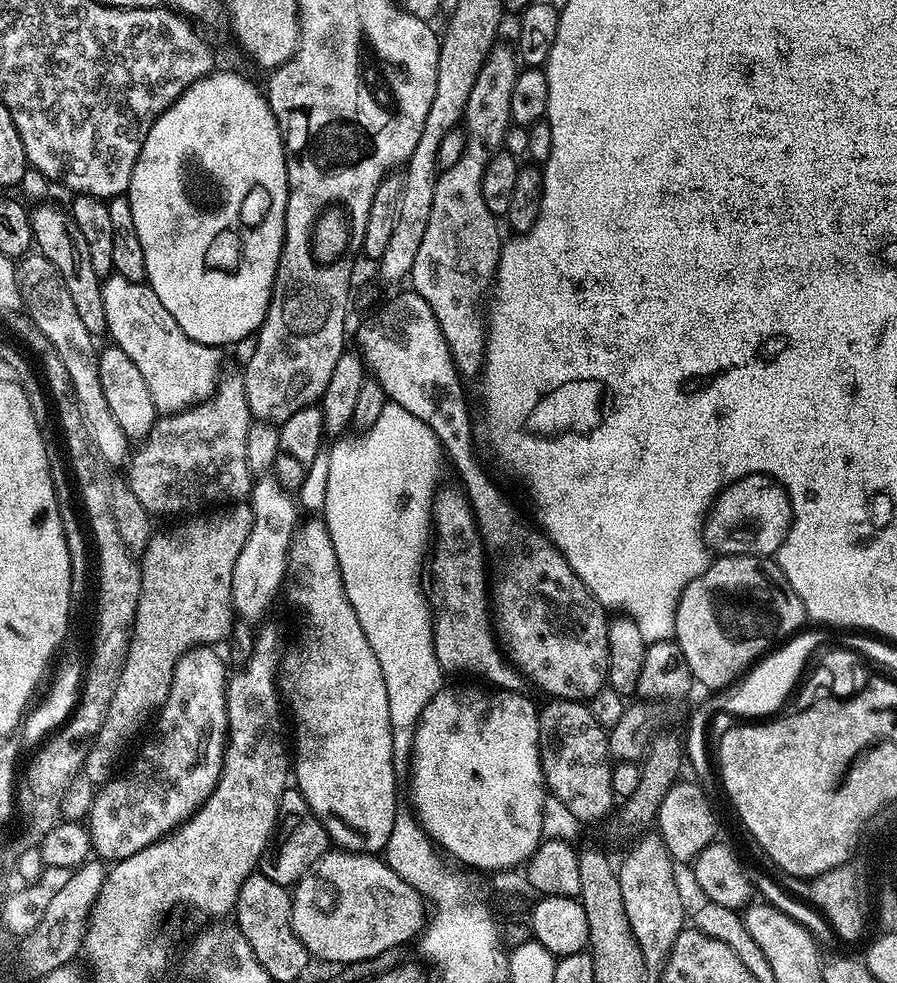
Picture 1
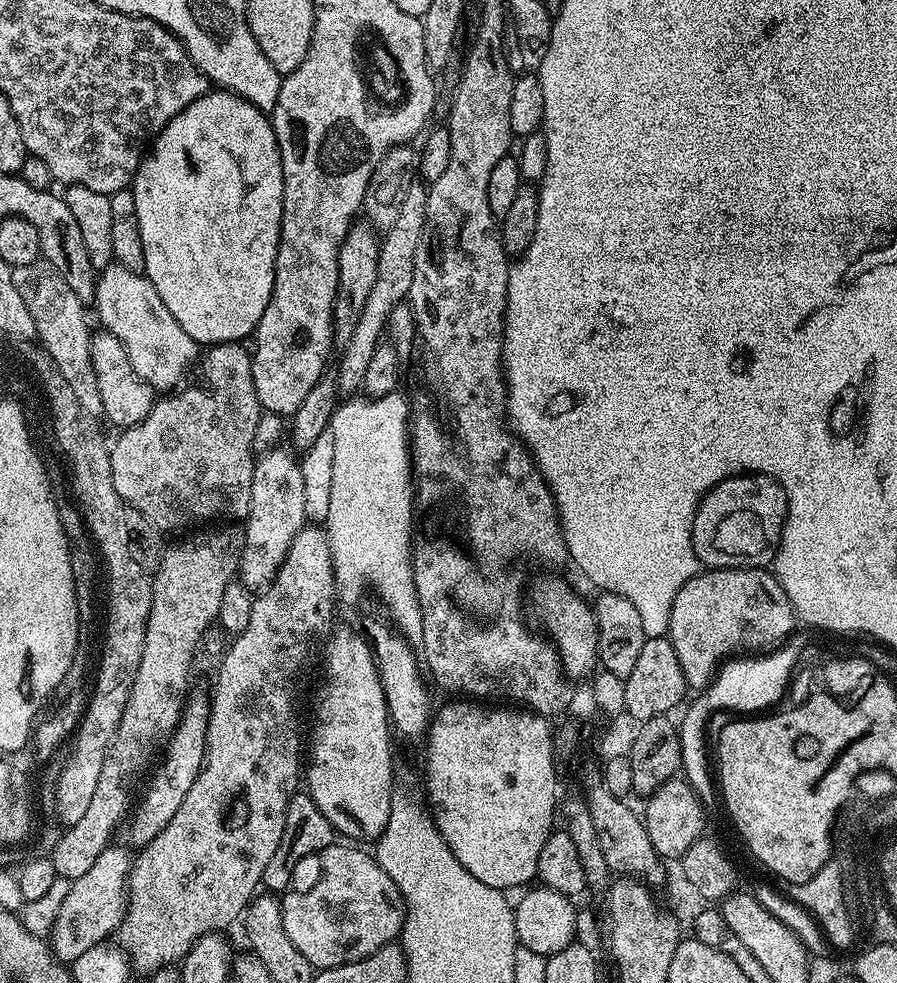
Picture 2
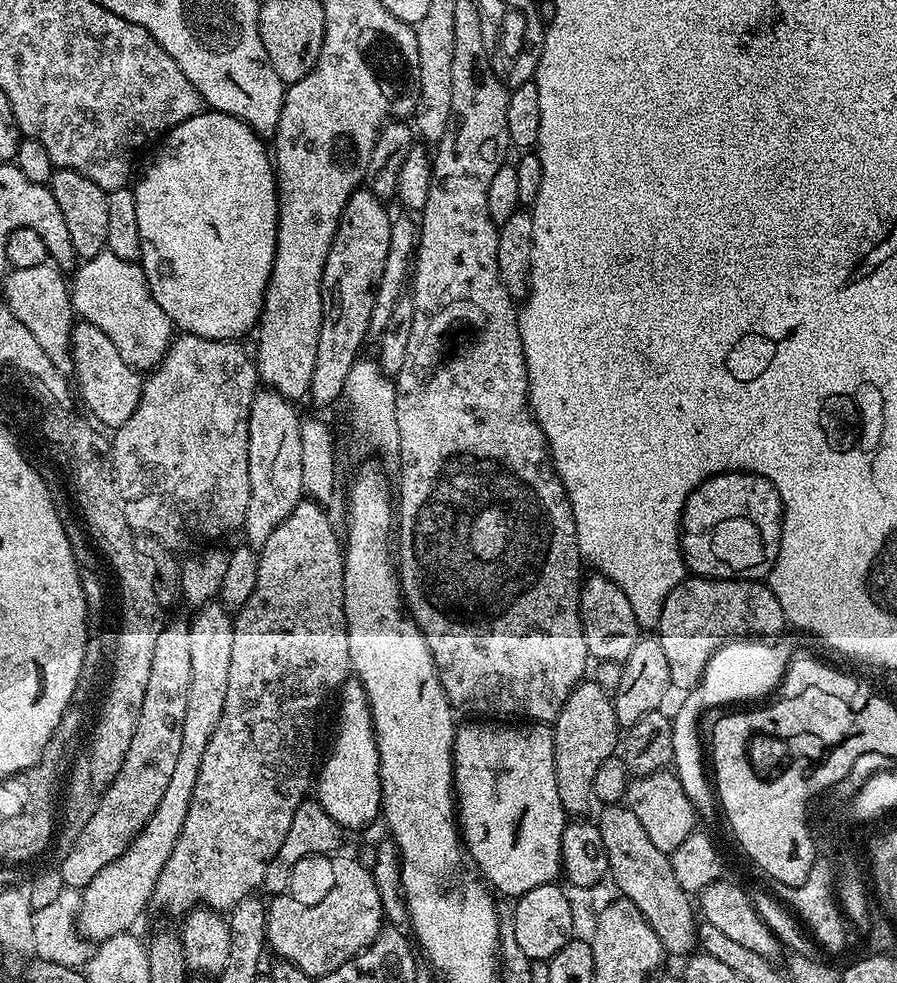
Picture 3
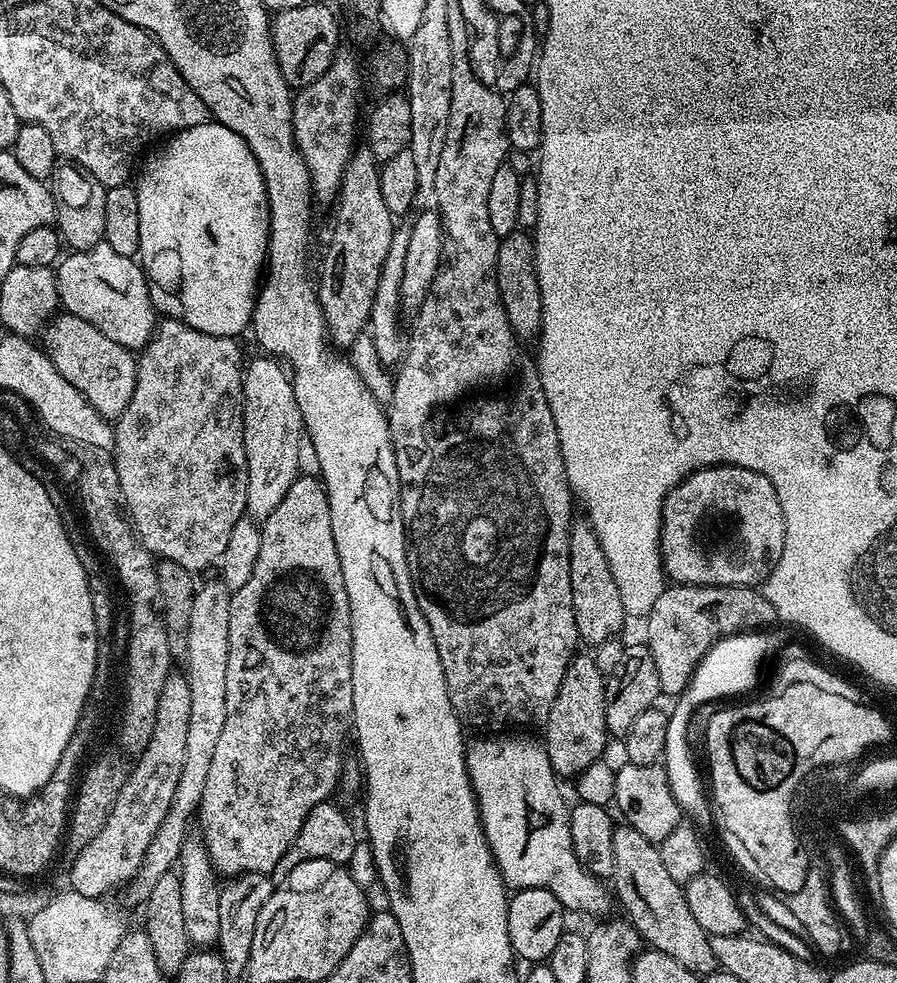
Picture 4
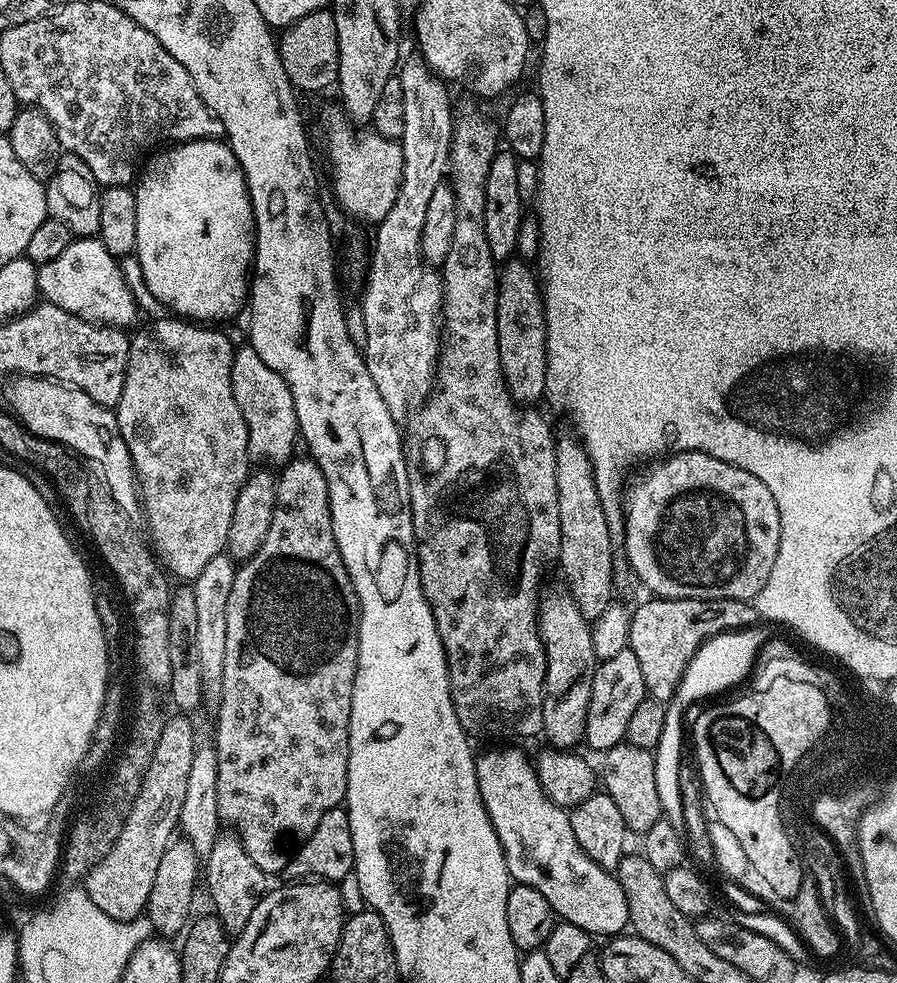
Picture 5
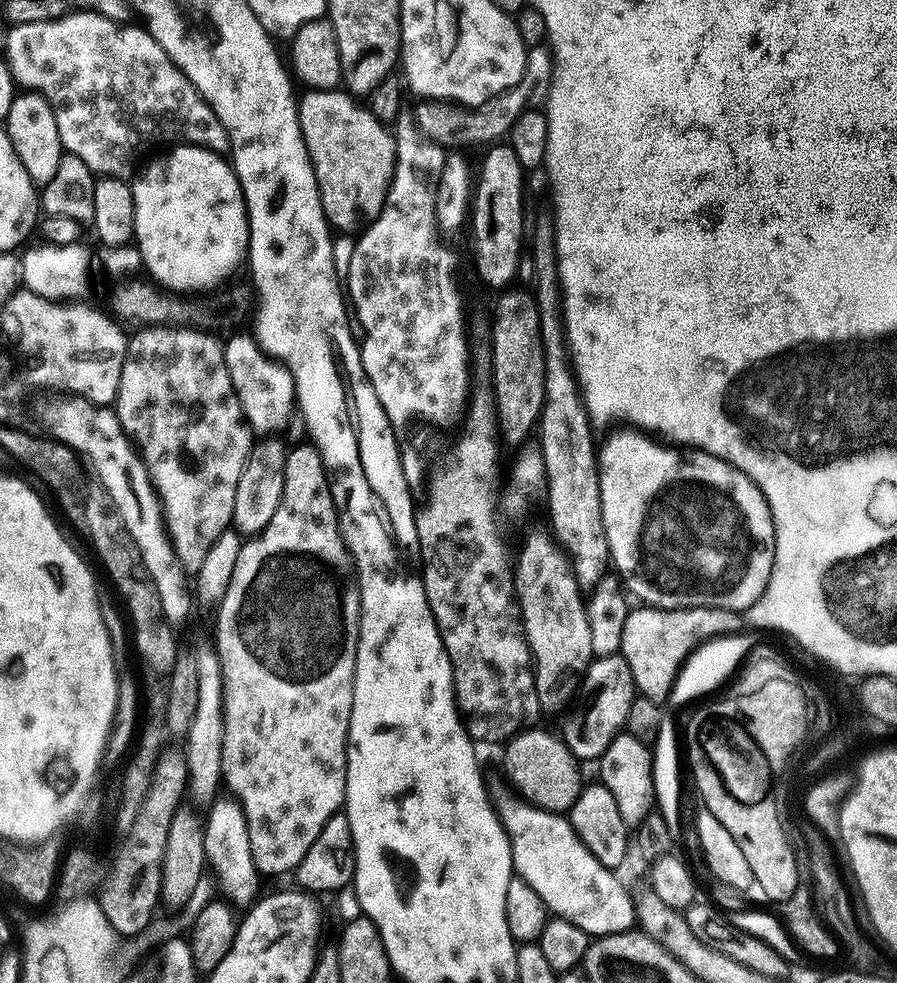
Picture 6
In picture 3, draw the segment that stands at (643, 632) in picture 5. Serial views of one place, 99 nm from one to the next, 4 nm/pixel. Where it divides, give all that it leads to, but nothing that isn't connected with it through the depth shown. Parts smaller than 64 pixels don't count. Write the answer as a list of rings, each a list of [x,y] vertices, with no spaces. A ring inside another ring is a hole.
[[[685,578],[666,598],[658,639],[666,650],[672,688],[687,694],[700,685],[708,659],[737,638],[776,638],[786,628],[779,595],[759,580]]]

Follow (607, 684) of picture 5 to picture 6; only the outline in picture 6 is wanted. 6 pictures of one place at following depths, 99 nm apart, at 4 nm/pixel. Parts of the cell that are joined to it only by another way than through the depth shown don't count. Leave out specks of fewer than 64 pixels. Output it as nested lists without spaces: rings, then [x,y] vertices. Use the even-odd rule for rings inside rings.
[[[619,654],[595,657],[588,665],[588,671],[583,673],[583,680],[580,705],[565,718],[562,739],[577,761],[596,762],[606,750],[606,746],[610,746],[612,739],[620,735],[626,722],[626,714],[630,714],[630,706],[638,693],[630,668]]]

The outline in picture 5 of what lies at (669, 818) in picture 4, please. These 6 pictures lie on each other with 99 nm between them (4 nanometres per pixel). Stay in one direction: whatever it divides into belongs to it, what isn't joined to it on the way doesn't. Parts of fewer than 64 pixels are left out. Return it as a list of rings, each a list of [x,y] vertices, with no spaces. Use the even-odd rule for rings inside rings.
[[[627,742],[615,744],[603,753],[602,788],[618,805],[622,822],[626,822],[629,833],[642,834],[662,819],[662,802],[658,798],[656,757],[653,749],[639,748]]]

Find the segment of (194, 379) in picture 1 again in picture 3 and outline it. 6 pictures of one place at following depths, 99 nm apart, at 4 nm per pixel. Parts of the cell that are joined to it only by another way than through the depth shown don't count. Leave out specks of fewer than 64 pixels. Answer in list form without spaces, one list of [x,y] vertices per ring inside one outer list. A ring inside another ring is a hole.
[[[105,250],[83,261],[75,272],[76,277],[70,280],[75,315],[83,323],[98,326],[98,330],[102,330],[102,334],[106,334],[106,338],[118,346],[118,354],[126,358],[130,367],[152,370],[159,366],[172,345],[174,325],[166,310],[162,310],[162,306],[158,306],[153,298],[143,267]]]

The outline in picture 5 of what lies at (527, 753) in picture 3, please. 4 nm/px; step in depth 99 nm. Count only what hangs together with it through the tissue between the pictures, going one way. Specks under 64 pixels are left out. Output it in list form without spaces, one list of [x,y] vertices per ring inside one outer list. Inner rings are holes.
[[[492,746],[489,752],[476,756],[476,777],[486,814],[498,834],[498,842],[504,851],[509,877],[517,884],[534,886],[546,902],[556,911],[561,921],[582,926],[593,937],[612,938],[629,927],[628,907],[620,881],[609,869],[598,866],[578,846],[574,830],[570,830],[570,818],[565,809],[559,808],[542,790],[536,777],[536,765],[524,752],[512,748],[516,746]]]

